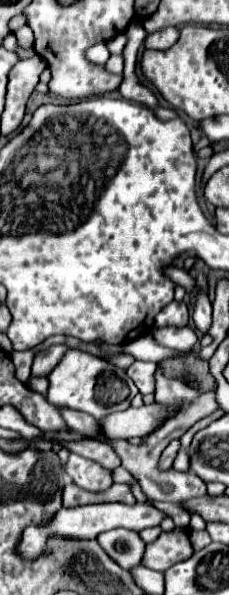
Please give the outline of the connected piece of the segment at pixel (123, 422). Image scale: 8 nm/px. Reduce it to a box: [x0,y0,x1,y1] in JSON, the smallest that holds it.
[103,405,169,439]

